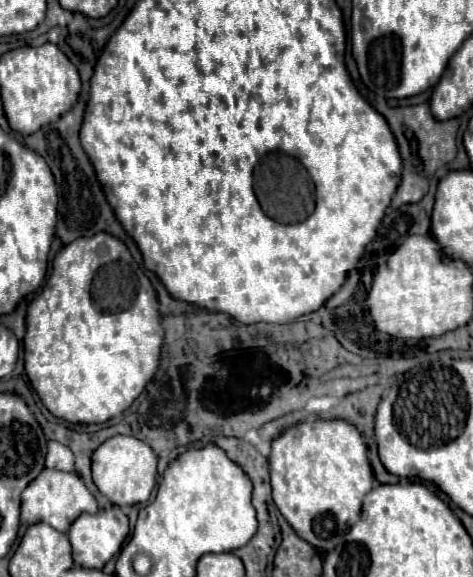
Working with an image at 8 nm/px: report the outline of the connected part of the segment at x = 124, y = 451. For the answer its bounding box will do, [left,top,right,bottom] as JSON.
[92,435,156,507]

